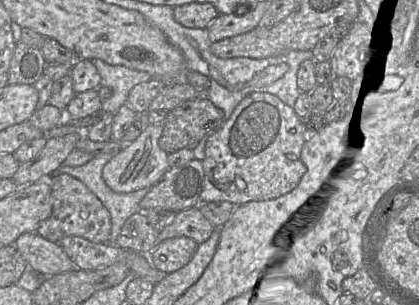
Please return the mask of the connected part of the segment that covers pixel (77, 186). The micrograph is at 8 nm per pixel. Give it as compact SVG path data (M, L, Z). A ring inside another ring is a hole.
M58 174L48 181L51 185L52 212L36 232L55 243L66 236L79 236L94 243L107 243L111 235L111 217L100 199L81 180L69 174Z

